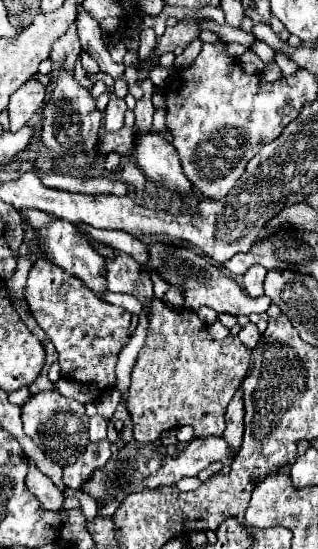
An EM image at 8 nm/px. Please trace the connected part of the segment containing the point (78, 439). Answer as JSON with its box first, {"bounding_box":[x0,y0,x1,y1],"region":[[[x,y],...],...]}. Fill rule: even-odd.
{"bounding_box":[22,391,90,467],"region":[[[44,391],[30,401],[22,405],[22,421],[24,421],[24,433],[58,465],[66,467],[86,451],[86,445],[90,443],[90,437],[86,435],[86,411],[84,405],[60,395],[58,391]]]}

